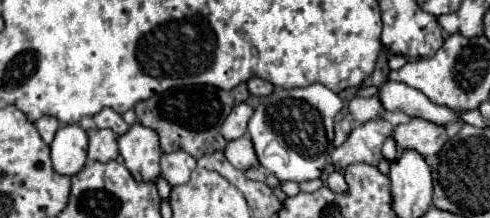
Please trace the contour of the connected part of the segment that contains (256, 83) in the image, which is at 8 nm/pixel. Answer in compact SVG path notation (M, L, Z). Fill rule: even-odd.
M251 78L251 80L247 82L247 90L249 90L251 96L259 96L259 98L263 98L263 96L269 96L269 94L271 94L273 86L271 86L269 82L261 80L261 78Z

